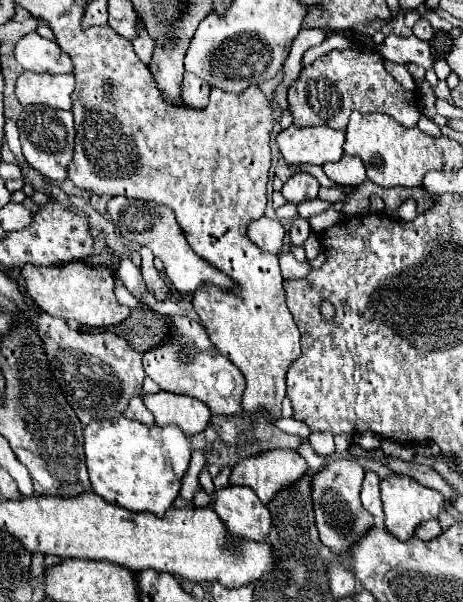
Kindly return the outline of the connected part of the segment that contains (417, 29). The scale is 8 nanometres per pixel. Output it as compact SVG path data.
M421 18L421 20L417 20L415 26L413 26L413 34L415 34L417 38L421 38L421 40L431 40L431 36L433 36L433 26L429 24L427 18Z

